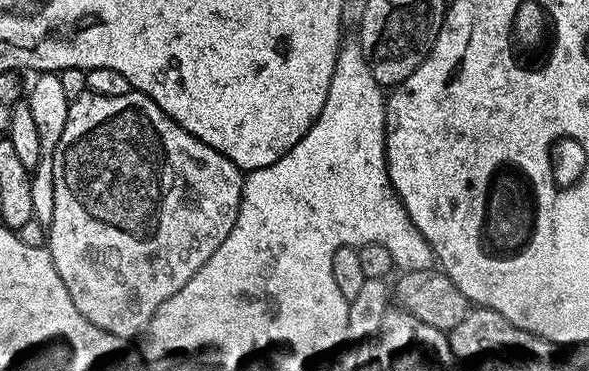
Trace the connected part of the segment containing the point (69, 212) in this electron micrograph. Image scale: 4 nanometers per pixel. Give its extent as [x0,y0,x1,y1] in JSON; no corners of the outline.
[48,89,244,341]

